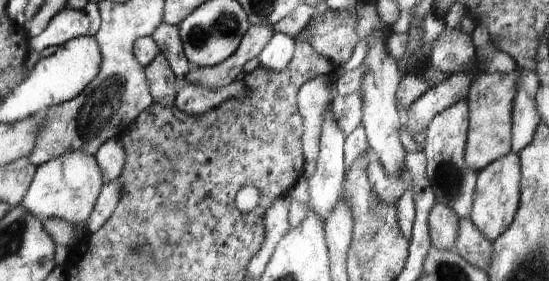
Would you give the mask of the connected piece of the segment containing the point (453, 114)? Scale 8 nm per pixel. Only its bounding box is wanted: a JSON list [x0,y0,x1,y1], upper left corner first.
[422,99,477,219]

